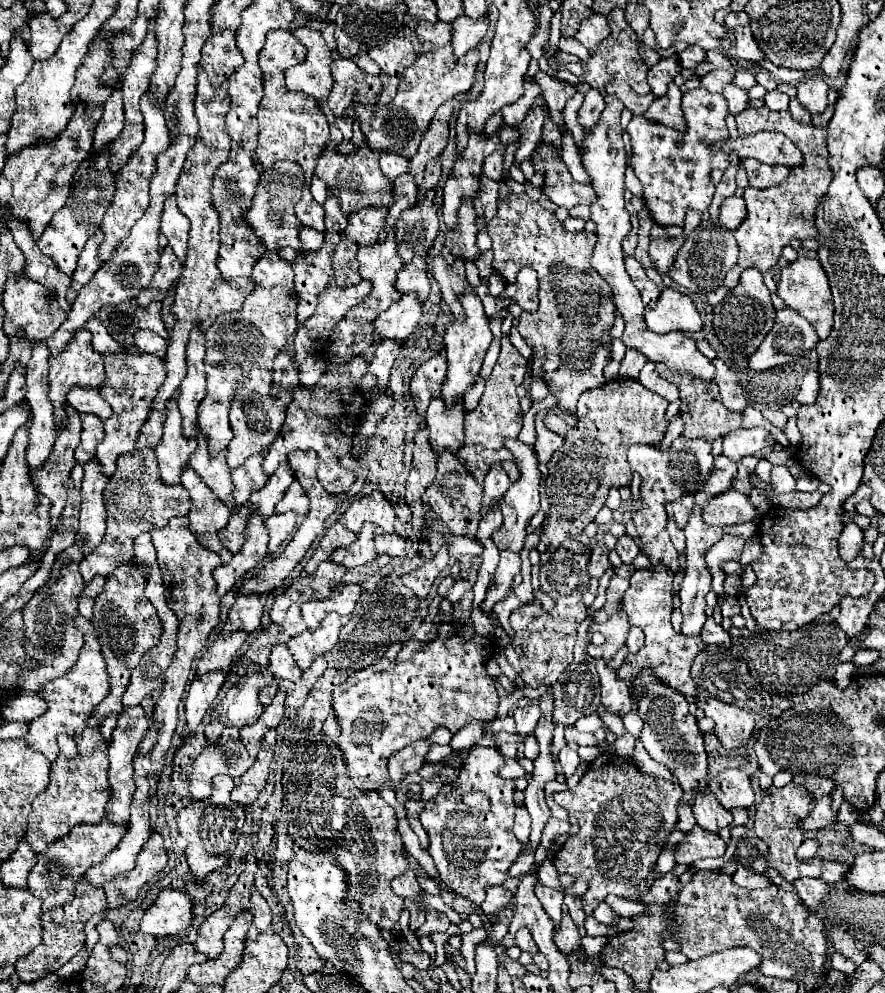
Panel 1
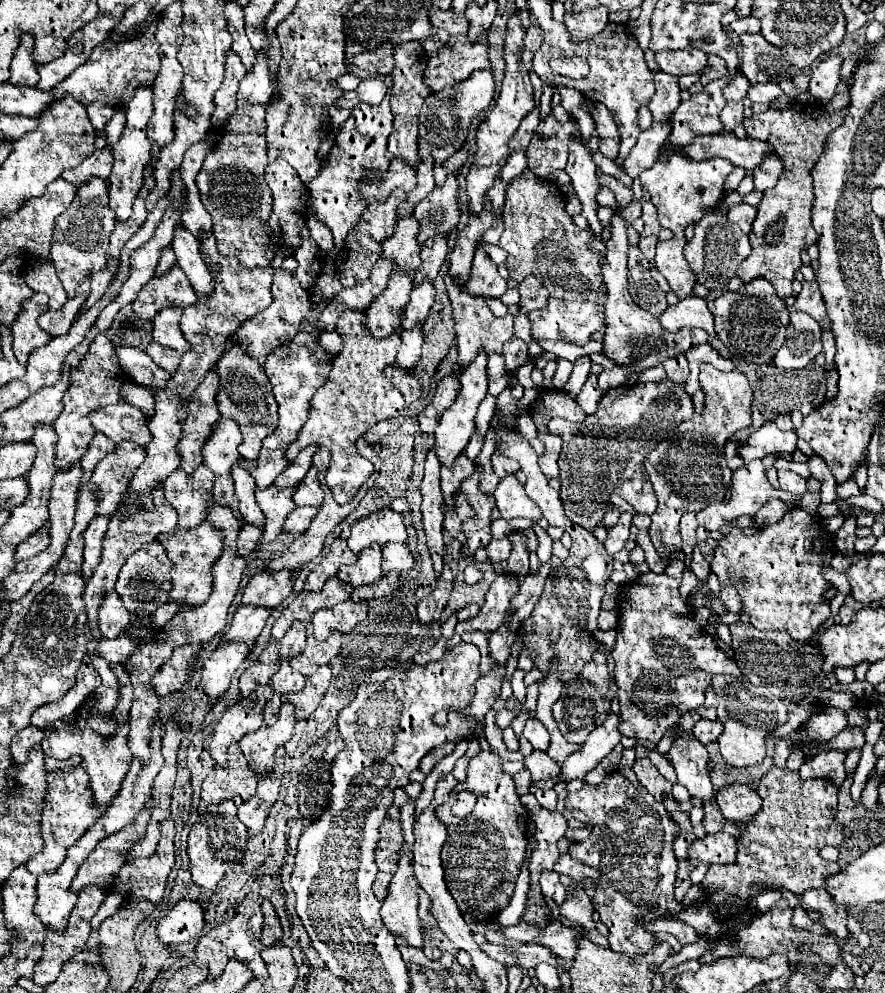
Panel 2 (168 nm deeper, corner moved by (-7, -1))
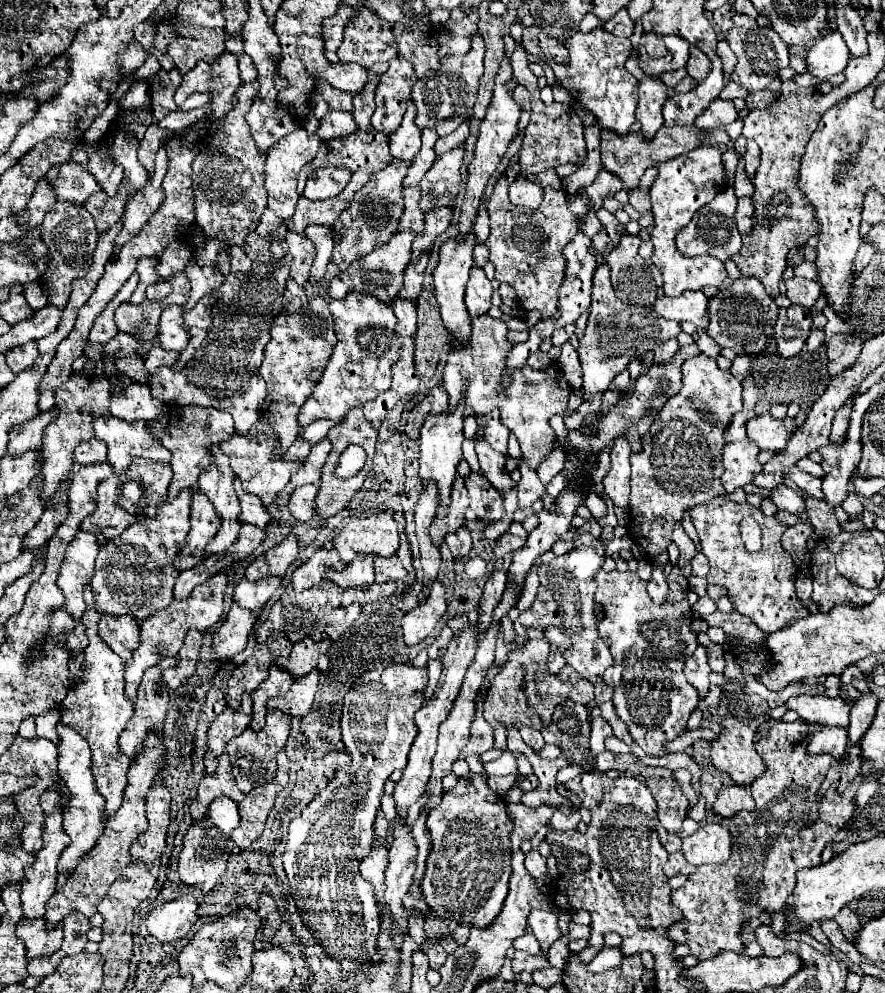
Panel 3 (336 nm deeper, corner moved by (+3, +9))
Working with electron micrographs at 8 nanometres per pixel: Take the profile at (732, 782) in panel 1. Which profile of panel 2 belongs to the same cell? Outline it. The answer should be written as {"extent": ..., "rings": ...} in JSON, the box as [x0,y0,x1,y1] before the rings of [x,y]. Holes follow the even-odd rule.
{"extent":[715,782,761,822],"rings":[[[739,782],[719,788],[715,798],[717,798],[717,804],[719,804],[723,816],[731,822],[737,822],[737,820],[745,822],[751,816],[755,816],[761,808],[759,794],[751,786],[739,784]]]}

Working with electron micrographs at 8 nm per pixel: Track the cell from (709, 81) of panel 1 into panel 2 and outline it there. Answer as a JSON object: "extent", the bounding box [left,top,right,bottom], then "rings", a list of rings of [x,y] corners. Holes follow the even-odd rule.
{"extent":[723,72,747,100],"rings":[[[739,72],[735,74],[735,78],[723,88],[723,96],[725,100],[743,100],[745,94],[747,94],[747,78],[745,76],[739,76]]]}

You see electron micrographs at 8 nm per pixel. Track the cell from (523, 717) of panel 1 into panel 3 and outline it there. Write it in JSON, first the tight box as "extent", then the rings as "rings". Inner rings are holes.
{"extent":[519,726,545,752],"rings":[[[521,726],[521,728],[519,728],[519,732],[521,732],[523,740],[525,740],[525,742],[535,750],[535,752],[539,752],[539,750],[545,746],[543,736],[541,736],[541,732],[539,732],[539,730],[533,730],[531,726]]]}

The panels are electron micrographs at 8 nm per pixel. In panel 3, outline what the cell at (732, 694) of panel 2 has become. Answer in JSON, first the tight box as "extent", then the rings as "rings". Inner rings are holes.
{"extent":[711,696,769,786],"rings":[[[737,696],[737,698],[721,698],[719,716],[723,718],[723,732],[715,742],[711,742],[711,762],[717,770],[727,772],[737,786],[751,786],[755,778],[765,772],[765,762],[755,750],[755,734],[757,728],[769,720],[769,706],[759,706],[759,700],[753,696]]]}

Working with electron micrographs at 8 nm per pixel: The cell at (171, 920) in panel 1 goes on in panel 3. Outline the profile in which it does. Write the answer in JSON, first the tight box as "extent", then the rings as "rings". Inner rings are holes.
{"extent":[149,894,199,942],"rings":[[[185,894],[157,906],[157,910],[149,914],[149,936],[161,936],[161,942],[177,942],[191,932],[195,922],[199,926],[197,900],[193,894]]]}

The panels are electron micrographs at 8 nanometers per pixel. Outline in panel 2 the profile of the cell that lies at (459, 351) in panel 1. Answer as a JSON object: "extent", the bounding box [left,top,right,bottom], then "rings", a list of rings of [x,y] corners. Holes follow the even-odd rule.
{"extent":[435,348,487,466],"rings":[[[483,348],[477,352],[475,360],[467,368],[461,368],[457,378],[459,378],[459,384],[461,384],[459,396],[455,398],[455,404],[451,408],[447,408],[447,412],[443,412],[441,422],[435,428],[435,452],[437,452],[439,462],[443,462],[445,466],[451,466],[453,460],[465,450],[465,446],[467,446],[467,442],[469,442],[469,438],[475,430],[473,420],[475,420],[477,406],[481,404],[481,400],[487,394],[487,354],[483,352]]]}

